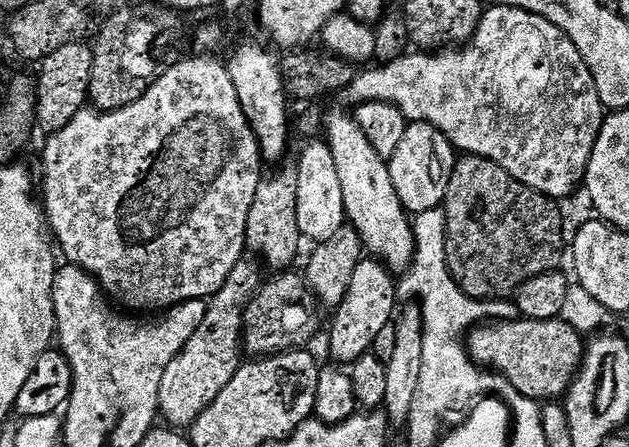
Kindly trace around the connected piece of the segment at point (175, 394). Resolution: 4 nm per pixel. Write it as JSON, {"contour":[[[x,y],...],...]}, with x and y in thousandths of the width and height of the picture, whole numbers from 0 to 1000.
{"contour":[[[374,591],[366,602],[358,635],[340,655],[339,671],[335,660],[331,671],[332,689],[315,718],[313,734],[302,745],[300,761],[294,770],[289,765],[254,823],[253,846],[246,857],[250,902],[272,944],[305,949],[326,904],[340,884],[347,884],[355,861],[370,841],[374,814],[378,810],[377,767],[380,776],[386,758],[386,689],[402,667],[417,631],[418,617],[409,609],[405,591]]]}

